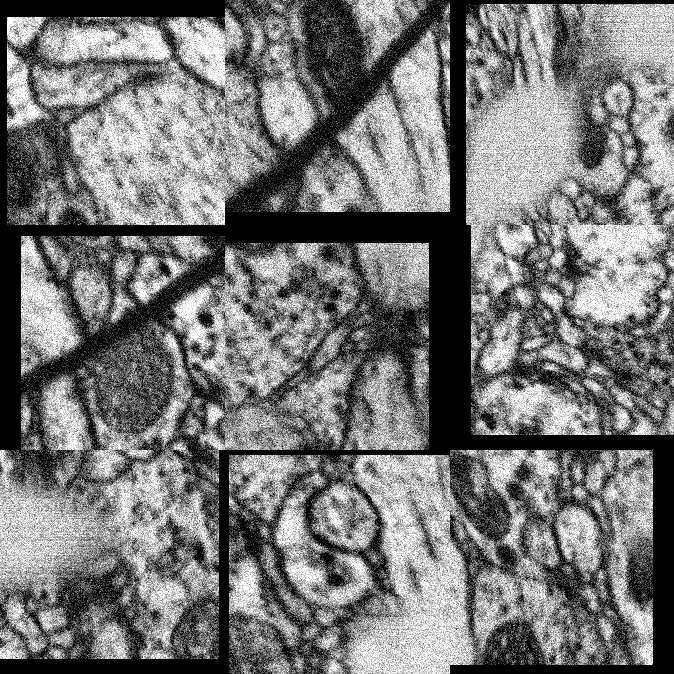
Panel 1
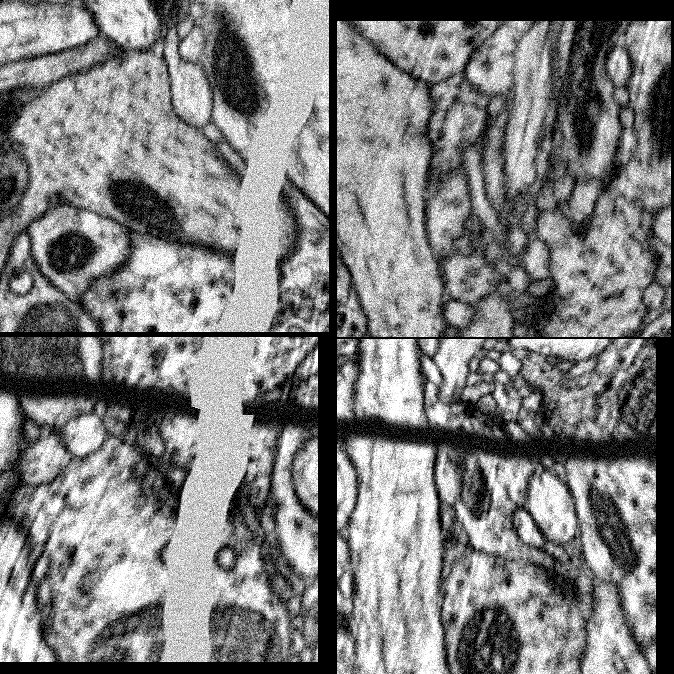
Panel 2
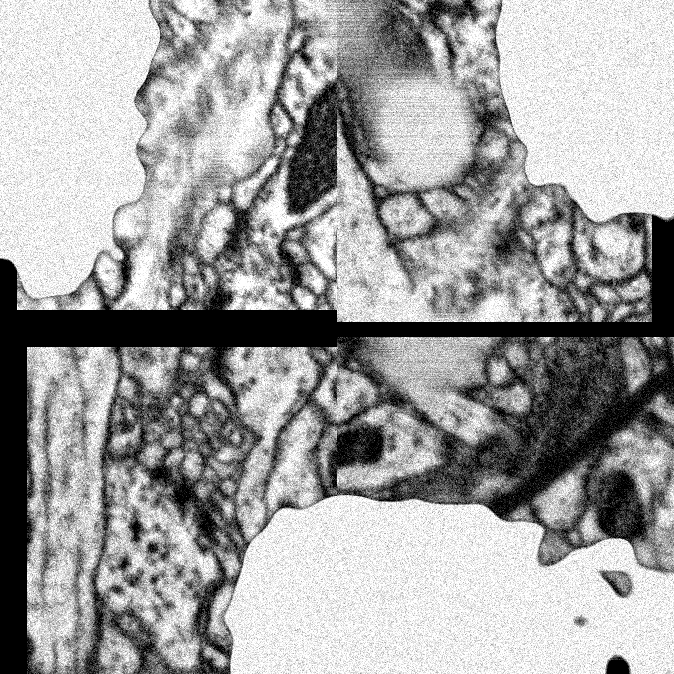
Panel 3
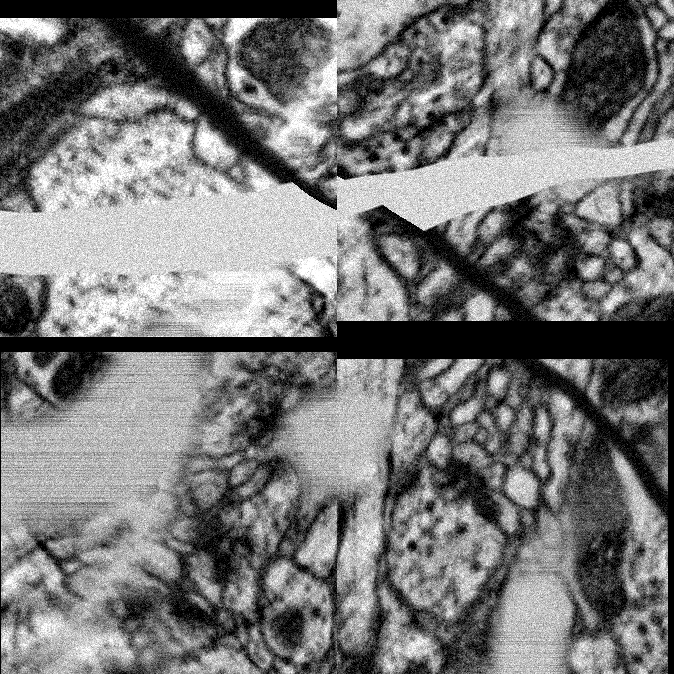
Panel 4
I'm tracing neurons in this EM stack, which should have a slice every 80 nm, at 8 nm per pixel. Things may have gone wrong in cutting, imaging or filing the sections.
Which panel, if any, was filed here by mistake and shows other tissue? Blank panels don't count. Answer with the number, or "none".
none

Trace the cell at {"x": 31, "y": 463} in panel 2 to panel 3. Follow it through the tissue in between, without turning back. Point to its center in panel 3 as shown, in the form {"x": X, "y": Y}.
{"x": 406, "y": 216}

